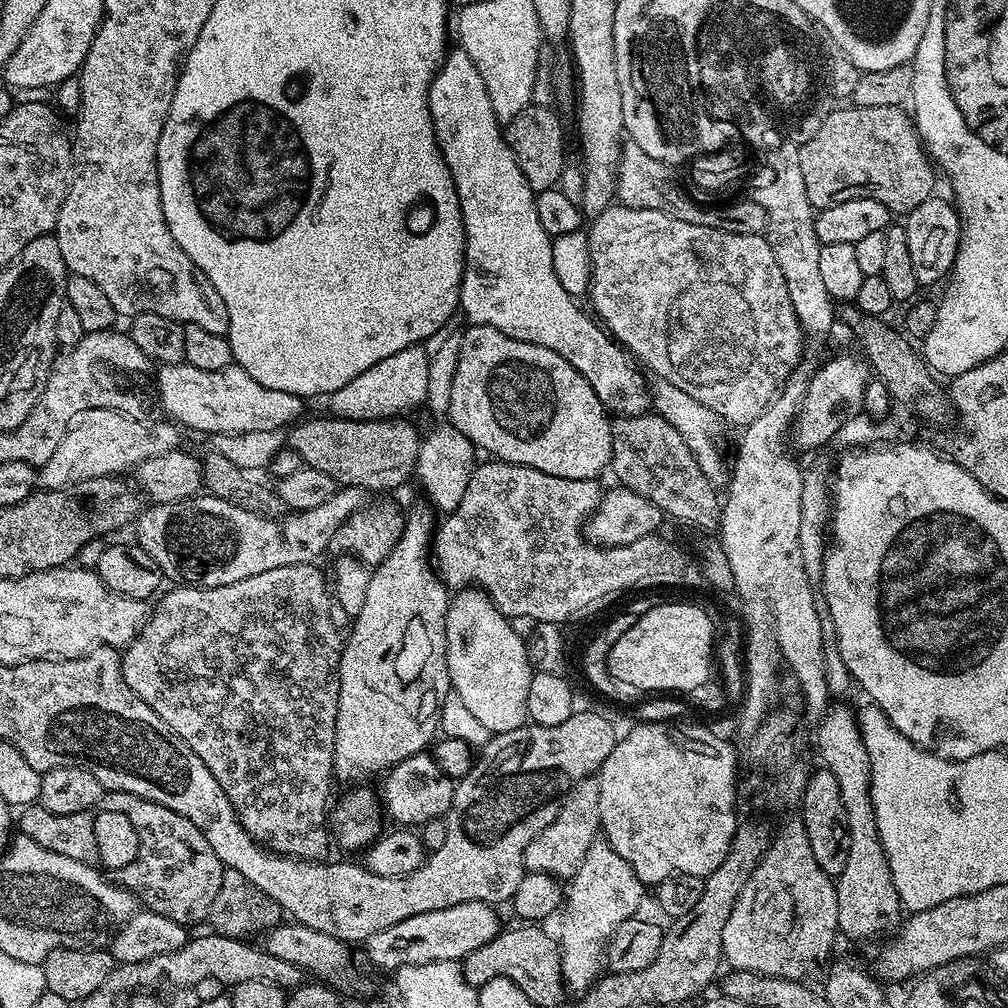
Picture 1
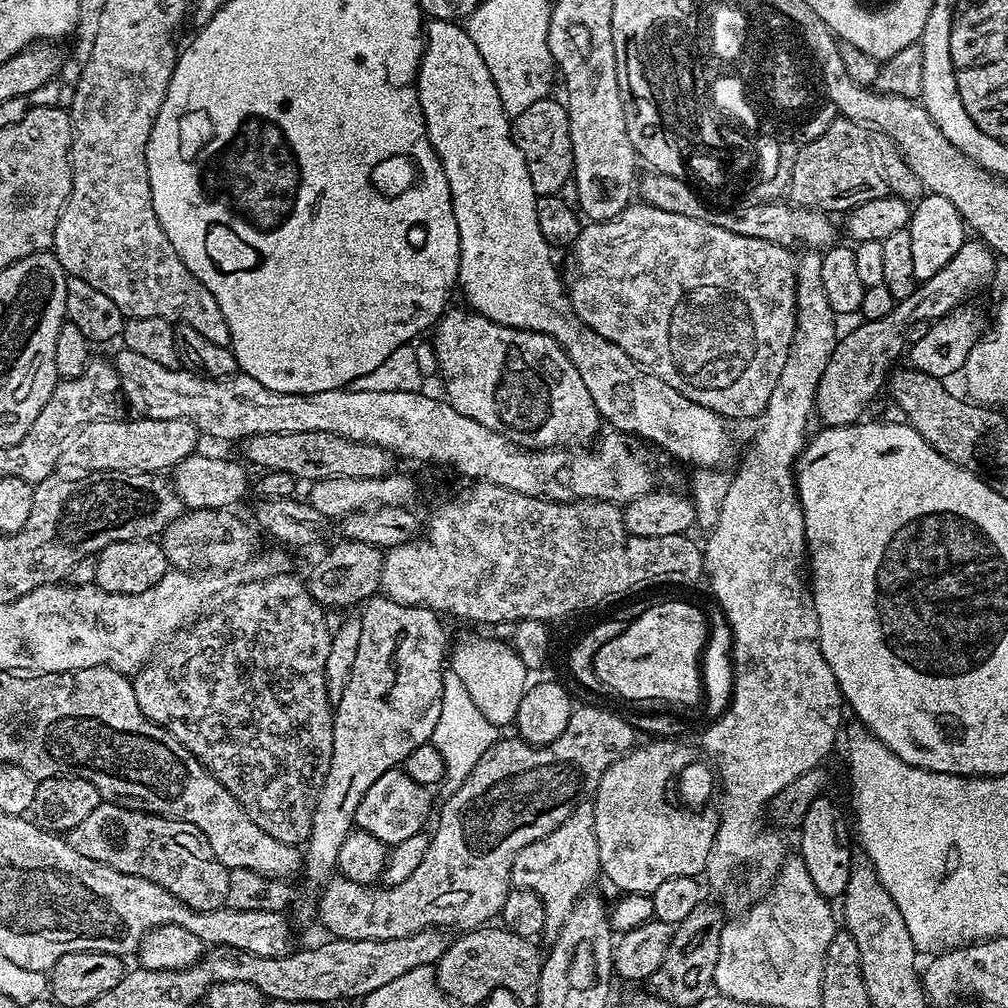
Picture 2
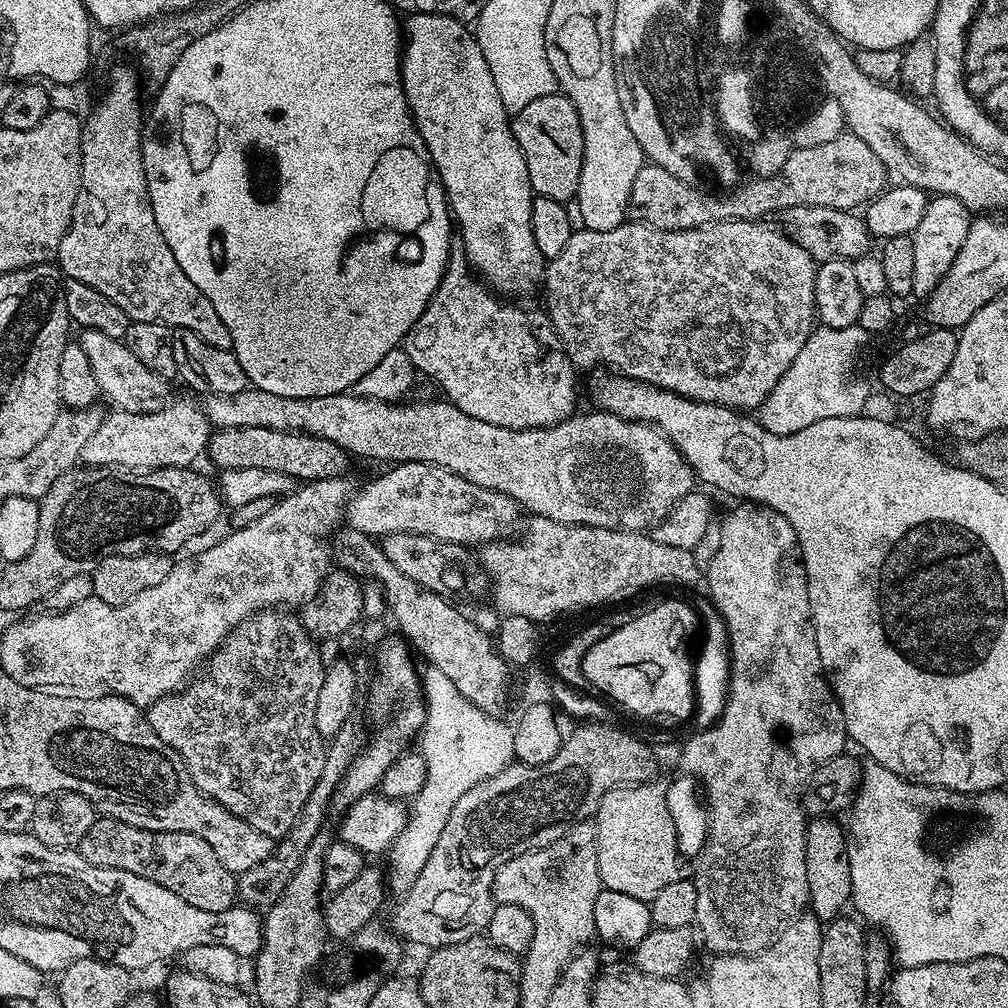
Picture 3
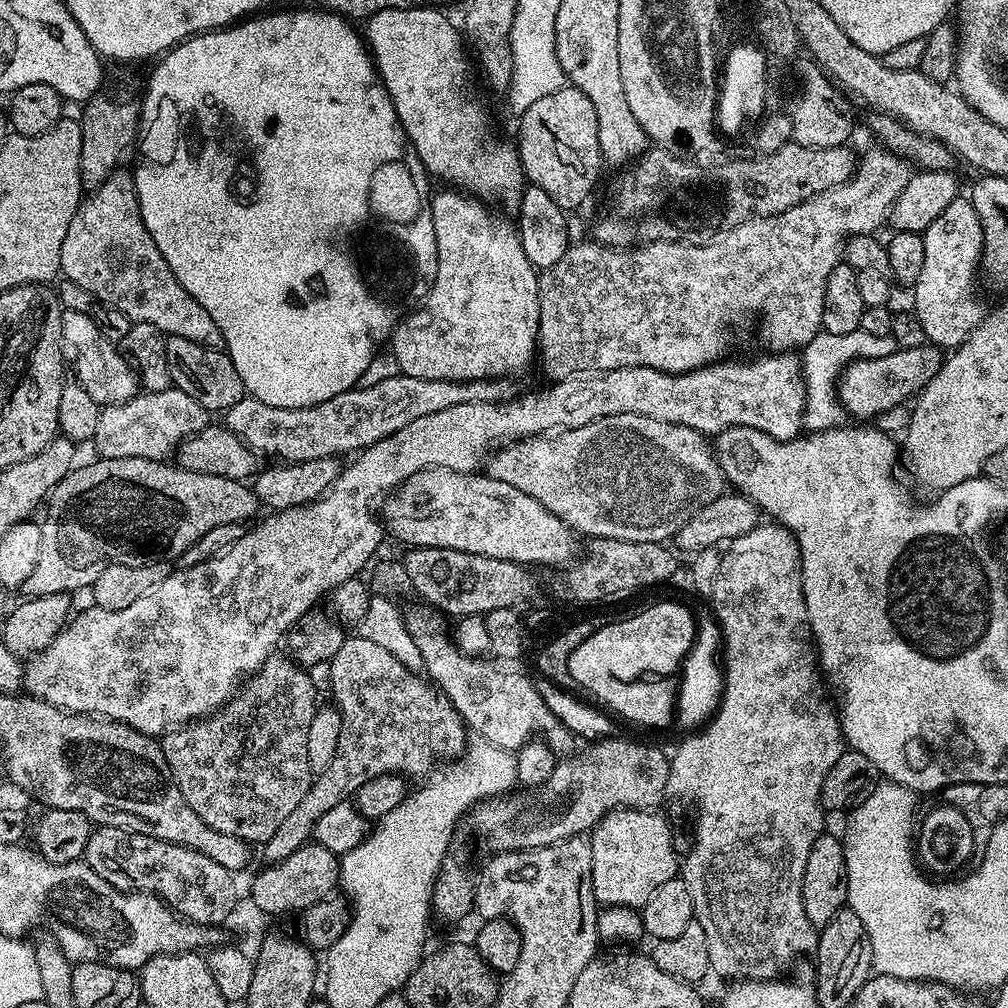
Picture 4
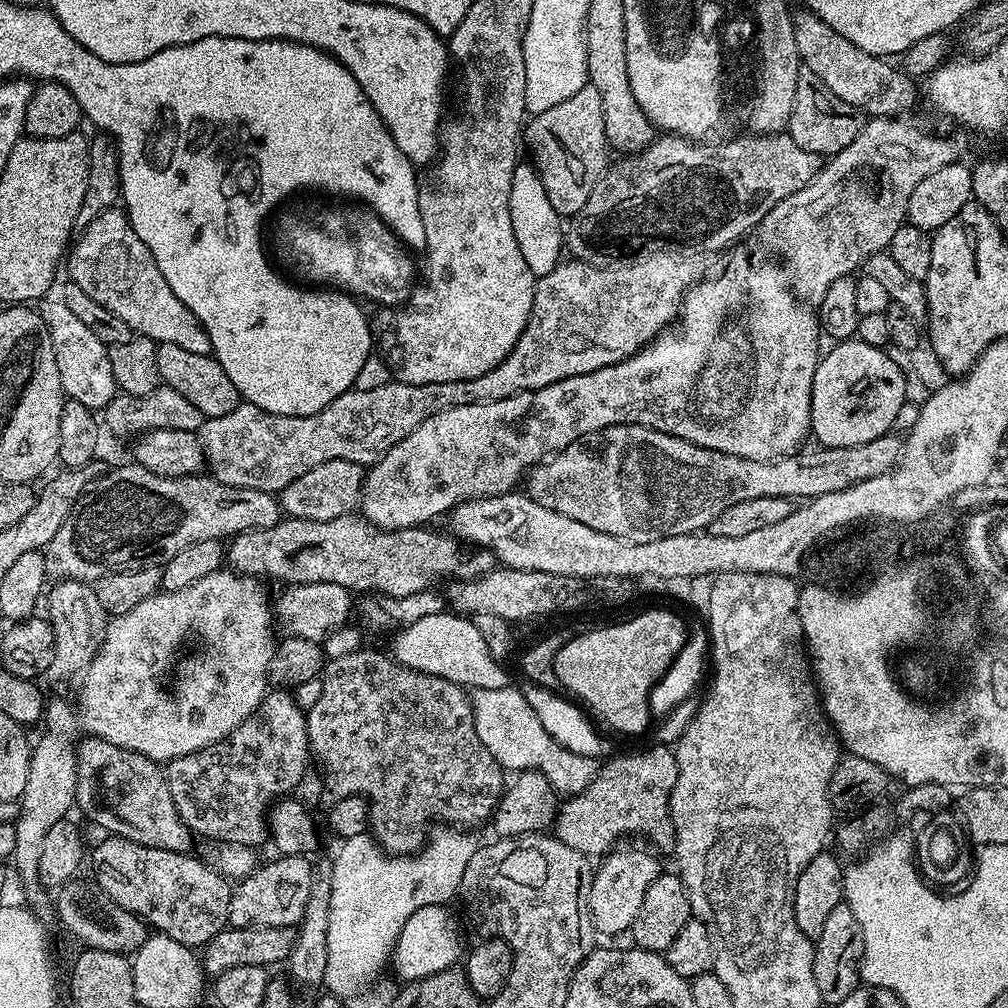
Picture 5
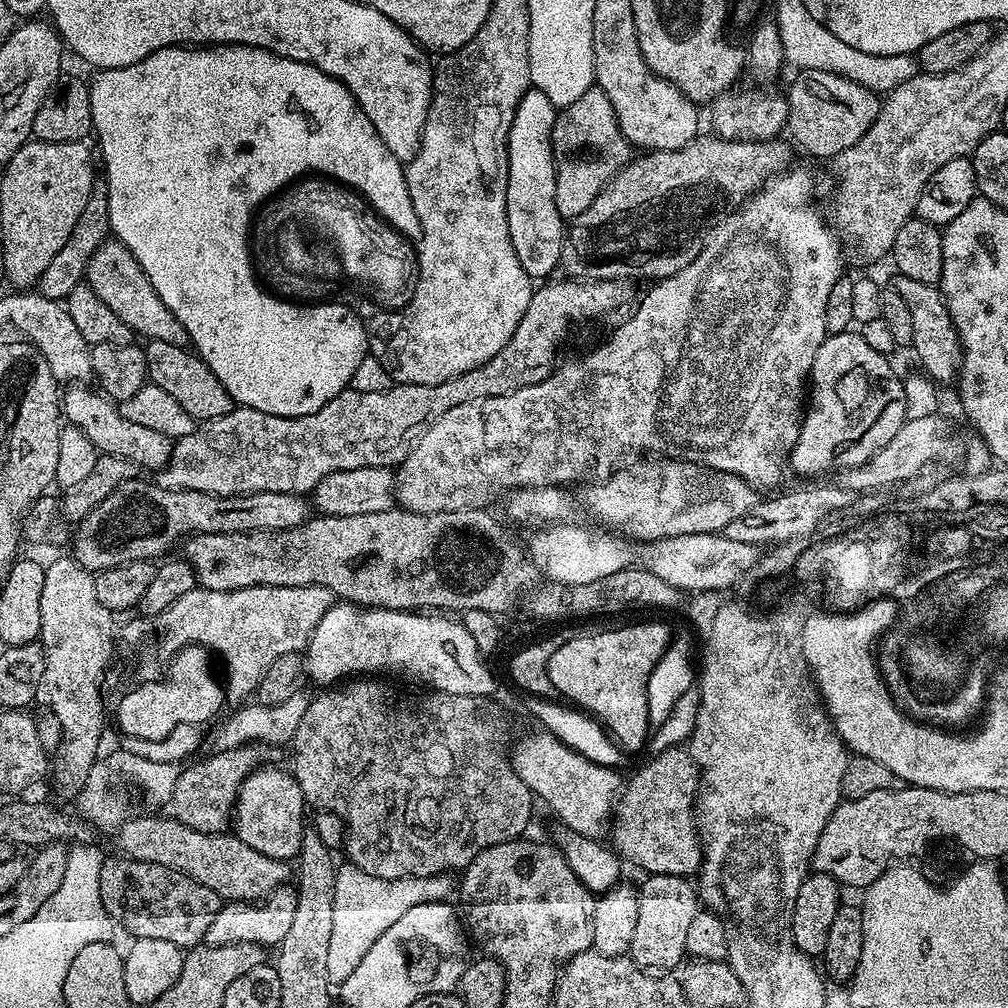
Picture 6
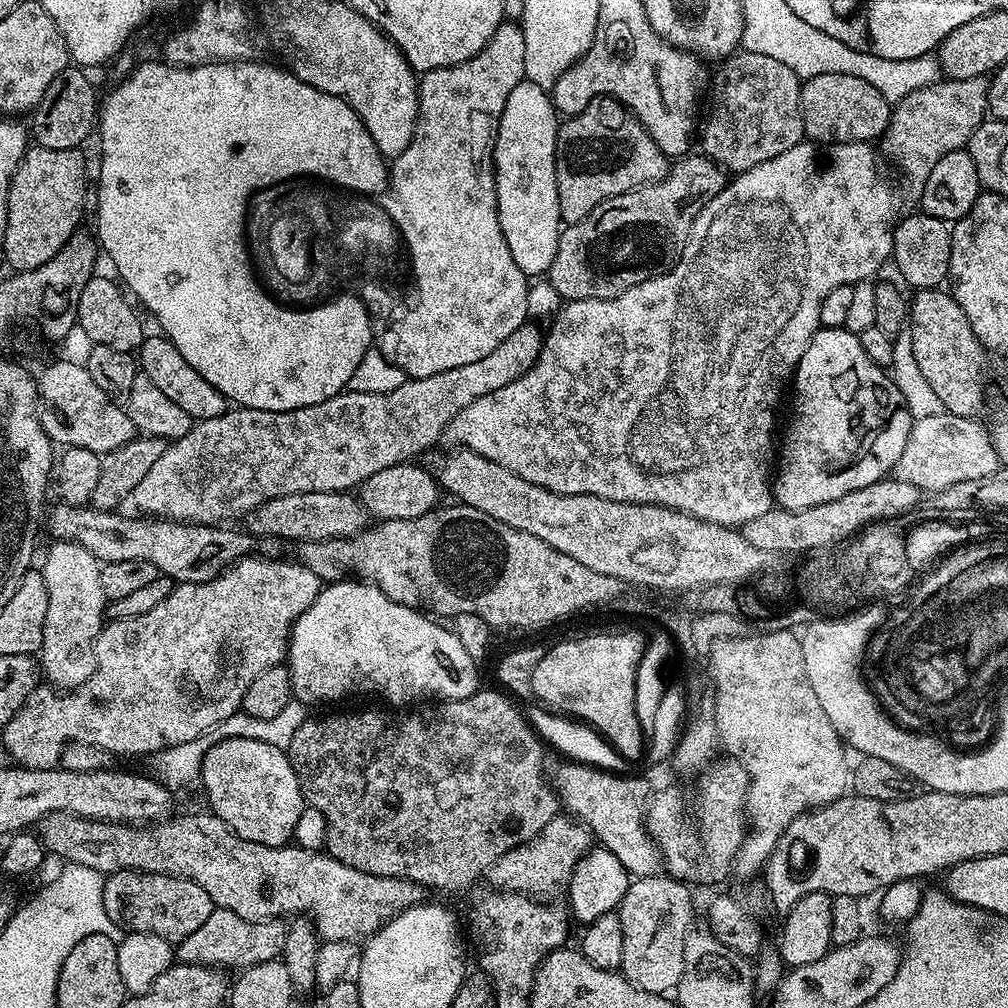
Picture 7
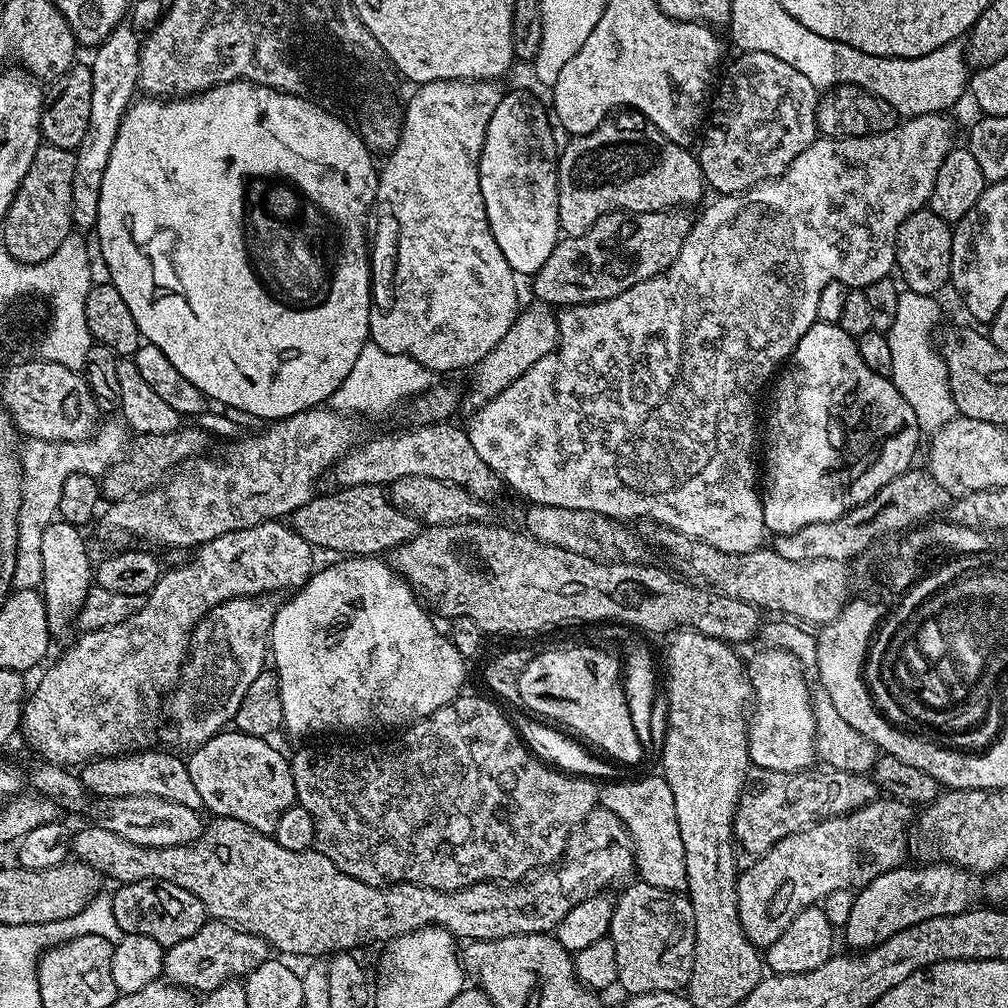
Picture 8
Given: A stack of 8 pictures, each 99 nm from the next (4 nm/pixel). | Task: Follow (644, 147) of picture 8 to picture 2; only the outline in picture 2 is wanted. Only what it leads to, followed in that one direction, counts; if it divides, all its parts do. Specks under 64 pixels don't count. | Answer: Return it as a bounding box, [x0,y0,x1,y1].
[512,98,574,196]

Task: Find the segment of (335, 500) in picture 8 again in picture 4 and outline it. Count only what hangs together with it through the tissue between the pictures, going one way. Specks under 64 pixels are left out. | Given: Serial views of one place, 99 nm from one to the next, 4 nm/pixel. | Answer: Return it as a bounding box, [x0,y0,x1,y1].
[22,458,258,597]

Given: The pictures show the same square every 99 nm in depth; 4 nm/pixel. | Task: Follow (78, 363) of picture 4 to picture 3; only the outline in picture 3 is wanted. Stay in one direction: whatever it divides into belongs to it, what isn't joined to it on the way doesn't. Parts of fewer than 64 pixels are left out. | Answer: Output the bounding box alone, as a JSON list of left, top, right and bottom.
[78,328,165,412]

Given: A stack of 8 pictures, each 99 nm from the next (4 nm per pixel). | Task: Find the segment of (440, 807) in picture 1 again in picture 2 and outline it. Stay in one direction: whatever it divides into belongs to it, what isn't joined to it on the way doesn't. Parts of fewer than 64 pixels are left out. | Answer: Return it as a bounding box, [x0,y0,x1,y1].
[355,768,432,846]

